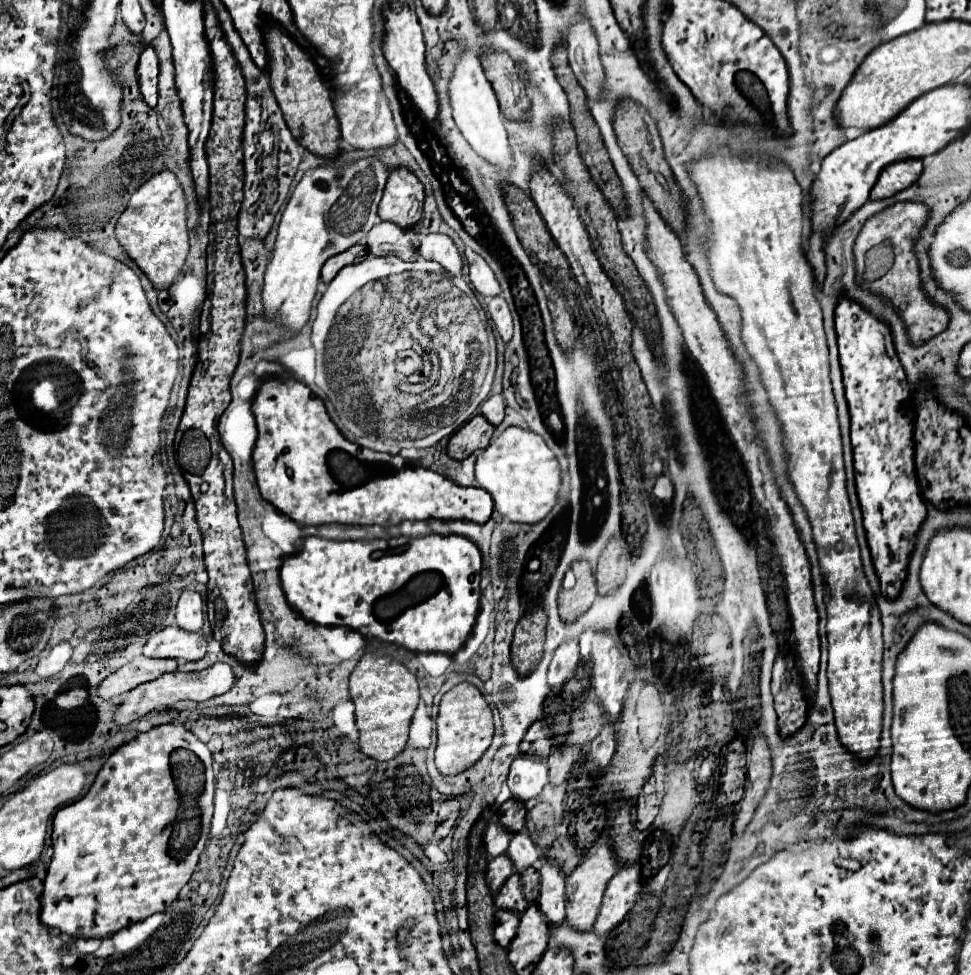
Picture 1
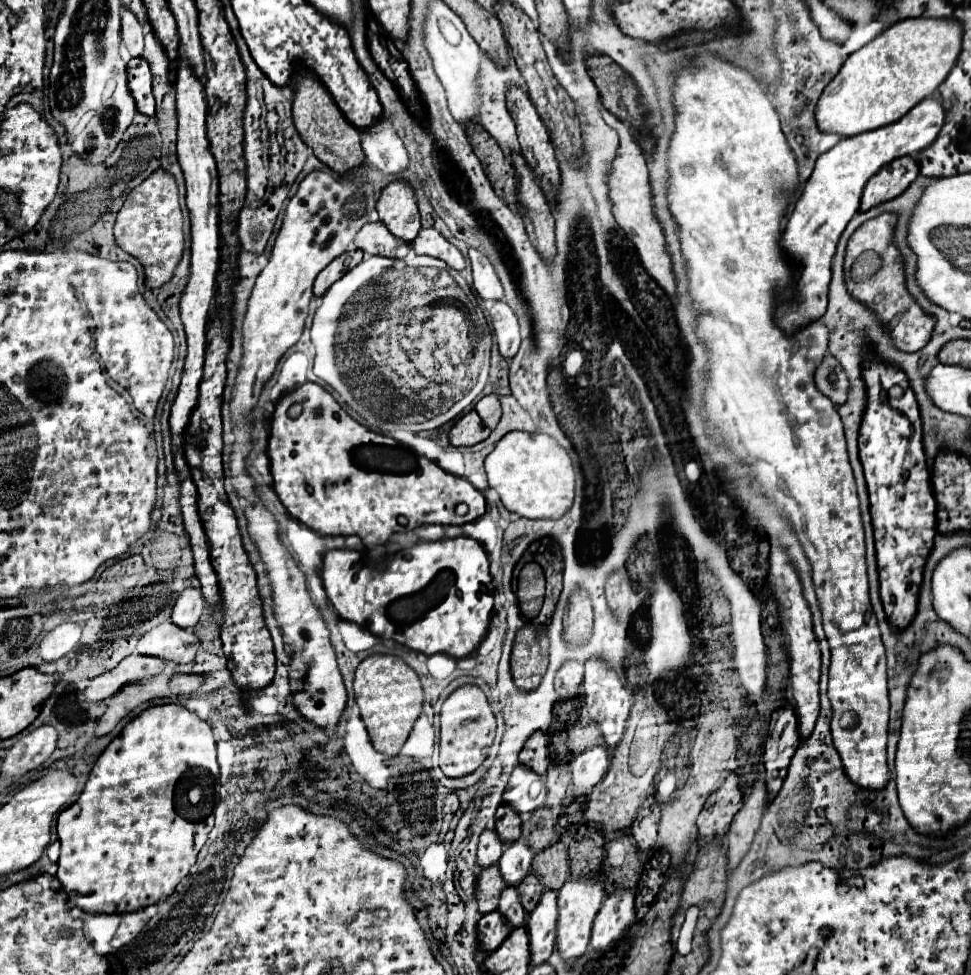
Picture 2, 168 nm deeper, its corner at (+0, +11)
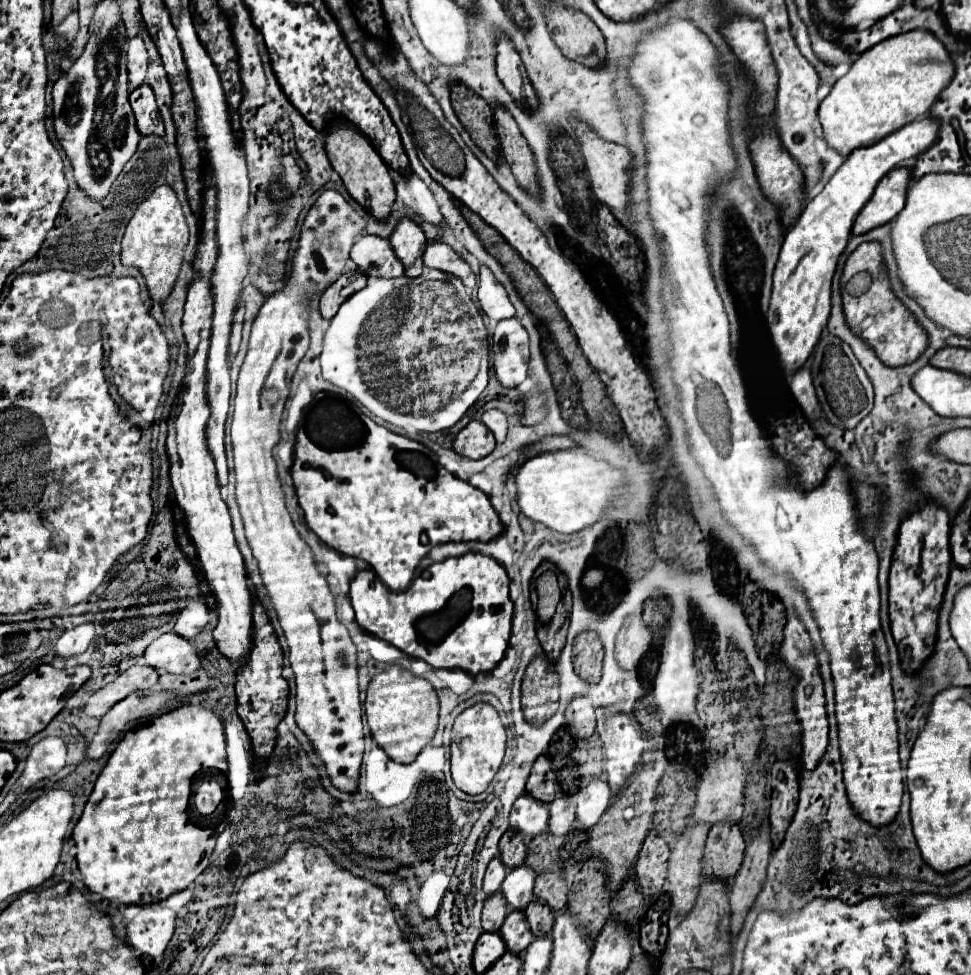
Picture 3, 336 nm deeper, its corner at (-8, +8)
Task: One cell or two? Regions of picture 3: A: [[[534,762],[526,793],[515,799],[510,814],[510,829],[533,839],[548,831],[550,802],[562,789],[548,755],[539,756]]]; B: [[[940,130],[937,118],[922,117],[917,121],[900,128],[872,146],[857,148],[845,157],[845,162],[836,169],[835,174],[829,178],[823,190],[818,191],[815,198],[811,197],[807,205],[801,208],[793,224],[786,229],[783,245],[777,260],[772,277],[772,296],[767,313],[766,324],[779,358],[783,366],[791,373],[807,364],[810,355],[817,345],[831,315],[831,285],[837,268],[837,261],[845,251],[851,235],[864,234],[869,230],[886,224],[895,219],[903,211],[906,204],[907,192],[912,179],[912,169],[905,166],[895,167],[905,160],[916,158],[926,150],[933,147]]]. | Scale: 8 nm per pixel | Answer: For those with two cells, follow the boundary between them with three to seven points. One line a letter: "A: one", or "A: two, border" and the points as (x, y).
A: two, border (526, 793), (539, 801), (549, 803)
B: two, border (895, 167), (876, 184), (868, 201), (858, 212), (852, 224), (852, 234)

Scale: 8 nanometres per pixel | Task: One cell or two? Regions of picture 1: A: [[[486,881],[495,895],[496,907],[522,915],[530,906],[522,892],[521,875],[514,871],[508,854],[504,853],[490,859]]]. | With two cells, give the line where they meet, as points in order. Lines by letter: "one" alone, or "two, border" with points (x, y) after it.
A: two, border (514, 871), (500, 885), (495, 895)

